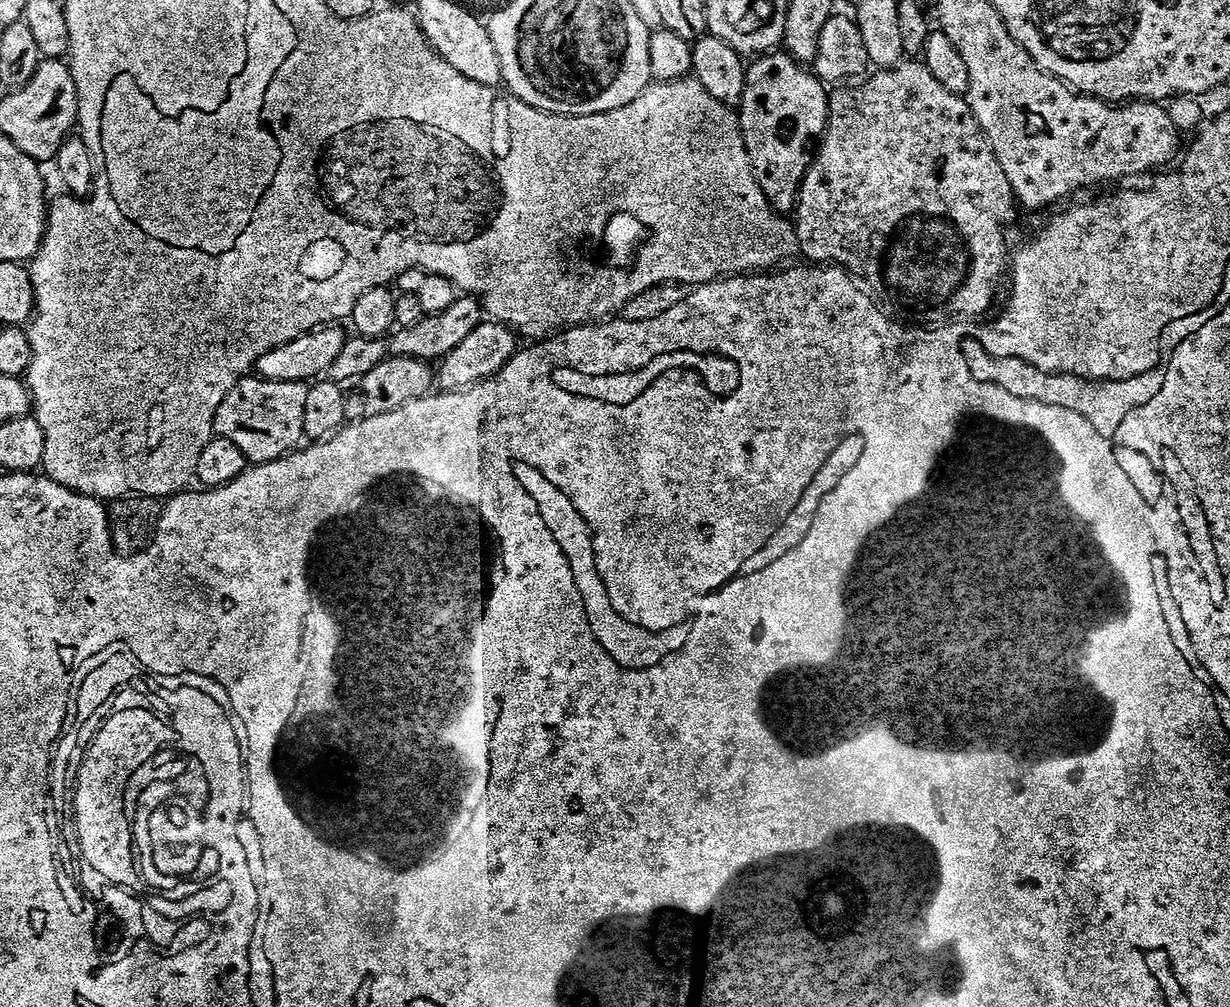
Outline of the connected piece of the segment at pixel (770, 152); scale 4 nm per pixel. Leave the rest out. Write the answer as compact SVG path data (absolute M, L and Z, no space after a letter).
M784 50L757 55L744 69L744 89L738 105L740 133L754 178L778 214L795 209L796 189L810 159L804 147L808 140L824 135L830 95L824 88L825 81Z

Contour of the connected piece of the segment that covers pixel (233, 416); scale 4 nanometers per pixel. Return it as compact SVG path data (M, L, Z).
M257 374L244 376L218 402L212 430L230 438L253 465L259 466L286 456L305 439L303 415L309 385L305 381L276 381Z

